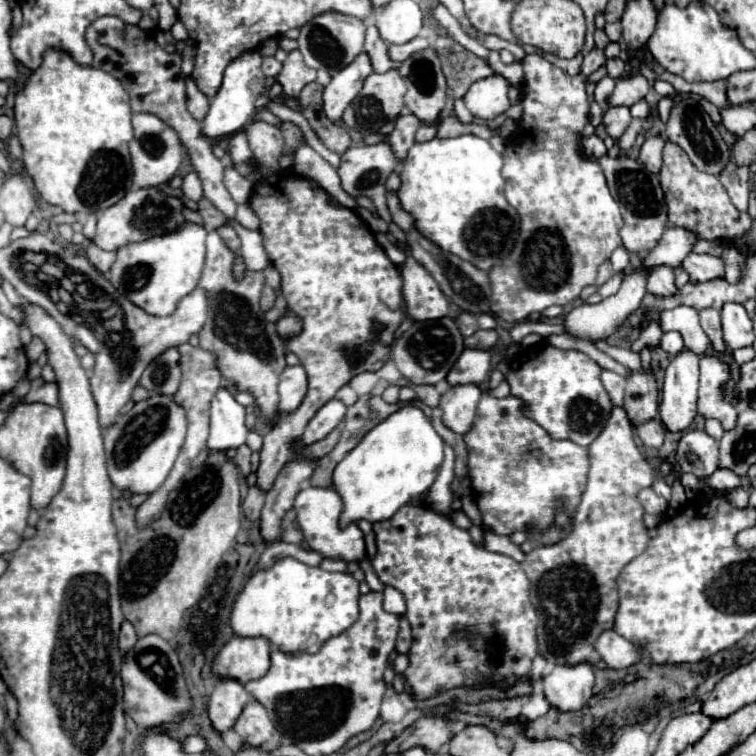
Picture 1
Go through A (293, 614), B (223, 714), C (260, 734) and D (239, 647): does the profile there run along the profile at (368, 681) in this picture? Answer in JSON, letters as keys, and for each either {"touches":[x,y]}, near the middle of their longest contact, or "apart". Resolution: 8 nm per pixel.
{"A":{"touches":[325,640]},"B":{"touches":[248,691]},"C":{"touches":[269,718]},"D":{"touches":[268,669]}}

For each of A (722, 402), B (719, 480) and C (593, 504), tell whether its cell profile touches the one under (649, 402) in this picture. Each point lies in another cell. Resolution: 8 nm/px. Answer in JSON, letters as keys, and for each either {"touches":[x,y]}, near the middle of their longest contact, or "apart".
{"A":"apart","B":"apart","C":{"touches":[628,415]}}

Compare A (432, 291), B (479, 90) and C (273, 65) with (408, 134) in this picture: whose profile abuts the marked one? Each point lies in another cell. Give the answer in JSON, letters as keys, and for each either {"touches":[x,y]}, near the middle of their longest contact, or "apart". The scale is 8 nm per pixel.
{"A":"apart","B":"apart","C":"apart"}

